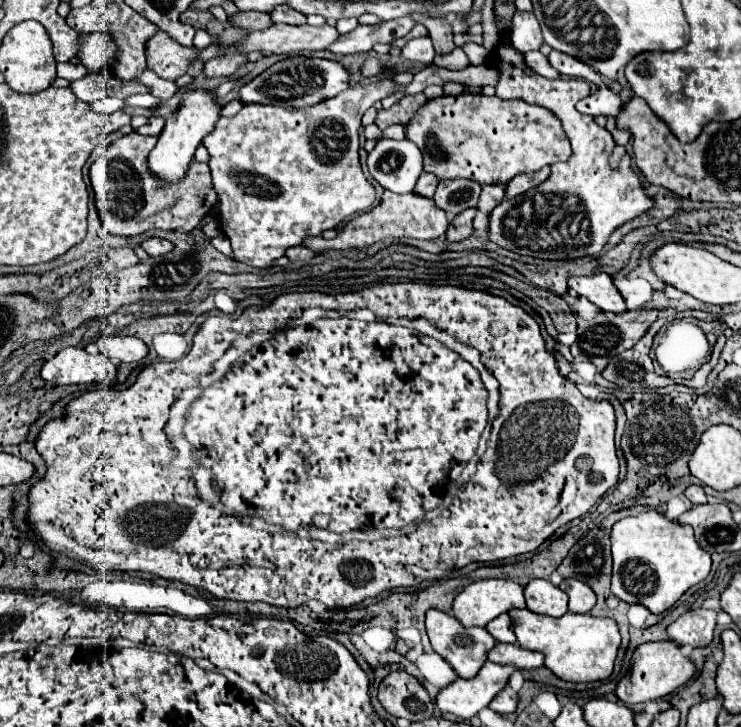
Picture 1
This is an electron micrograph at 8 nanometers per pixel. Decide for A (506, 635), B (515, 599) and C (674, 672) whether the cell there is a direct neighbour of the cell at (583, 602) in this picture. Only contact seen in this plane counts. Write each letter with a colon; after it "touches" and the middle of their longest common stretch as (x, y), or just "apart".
A: apart
B: apart
C: apart

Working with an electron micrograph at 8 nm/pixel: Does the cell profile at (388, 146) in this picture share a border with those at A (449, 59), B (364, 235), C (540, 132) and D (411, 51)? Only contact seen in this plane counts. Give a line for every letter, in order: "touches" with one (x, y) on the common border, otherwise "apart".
A: apart
B: touches (397, 192)
C: touches (420, 151)
D: apart

